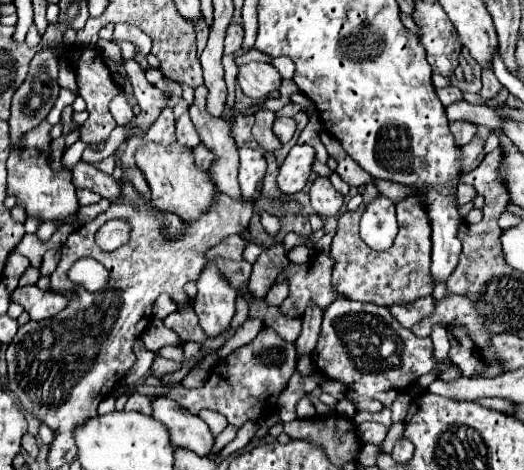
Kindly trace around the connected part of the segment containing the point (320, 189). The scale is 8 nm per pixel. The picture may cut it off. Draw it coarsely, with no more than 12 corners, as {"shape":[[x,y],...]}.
{"shape":[[327,177],[311,185],[311,207],[321,217],[333,217],[345,199]]}

